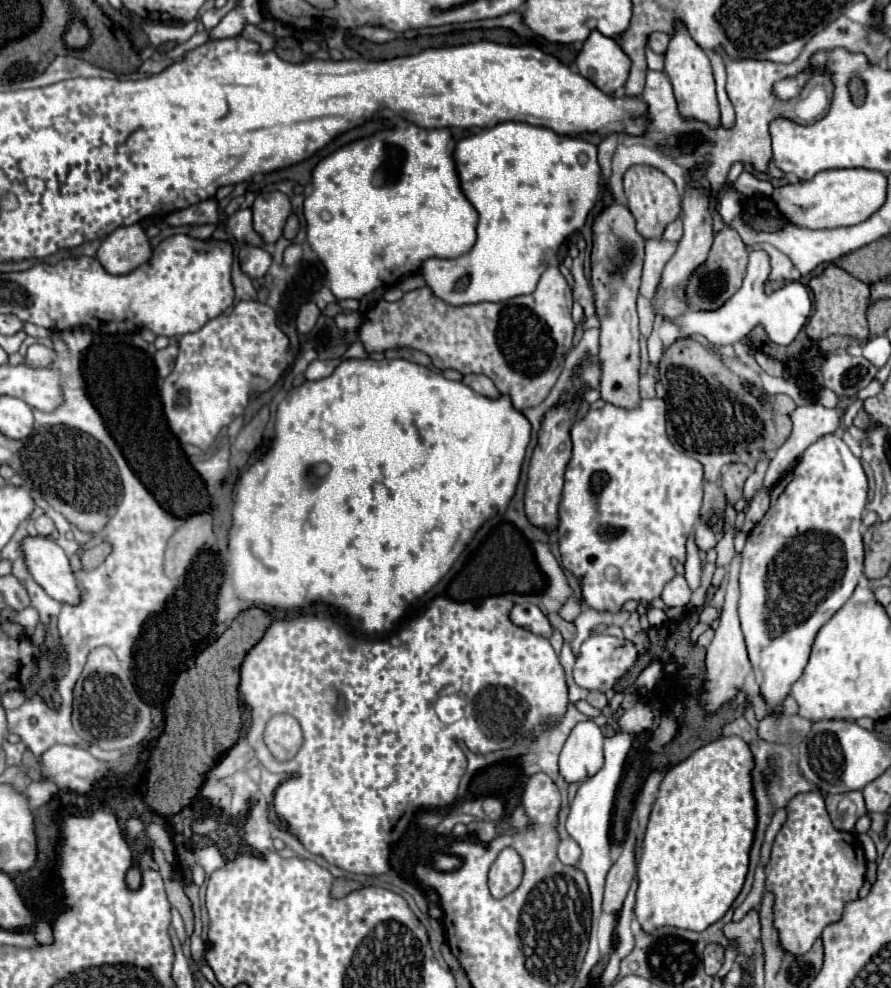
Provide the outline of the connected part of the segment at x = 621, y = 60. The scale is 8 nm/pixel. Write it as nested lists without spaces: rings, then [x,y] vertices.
[[[597,29],[583,41],[575,63],[579,73],[607,95],[617,95],[621,91],[631,69],[629,55],[621,45],[597,33]]]

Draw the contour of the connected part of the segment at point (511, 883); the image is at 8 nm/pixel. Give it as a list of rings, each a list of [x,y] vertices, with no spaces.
[[[505,847],[489,871],[489,891],[495,899],[501,899],[517,889],[521,883],[523,865],[515,849]]]

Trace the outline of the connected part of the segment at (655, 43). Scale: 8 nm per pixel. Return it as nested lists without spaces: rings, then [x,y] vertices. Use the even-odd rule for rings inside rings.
[[[651,33],[651,35],[647,37],[647,45],[649,45],[655,53],[663,55],[663,53],[667,51],[667,45],[669,45],[669,35],[667,35],[667,33]]]

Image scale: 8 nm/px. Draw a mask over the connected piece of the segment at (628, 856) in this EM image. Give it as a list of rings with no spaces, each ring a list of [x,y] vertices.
[[[627,837],[623,843],[621,857],[613,863],[607,873],[603,911],[617,915],[629,891],[631,879],[635,877],[635,837]]]

